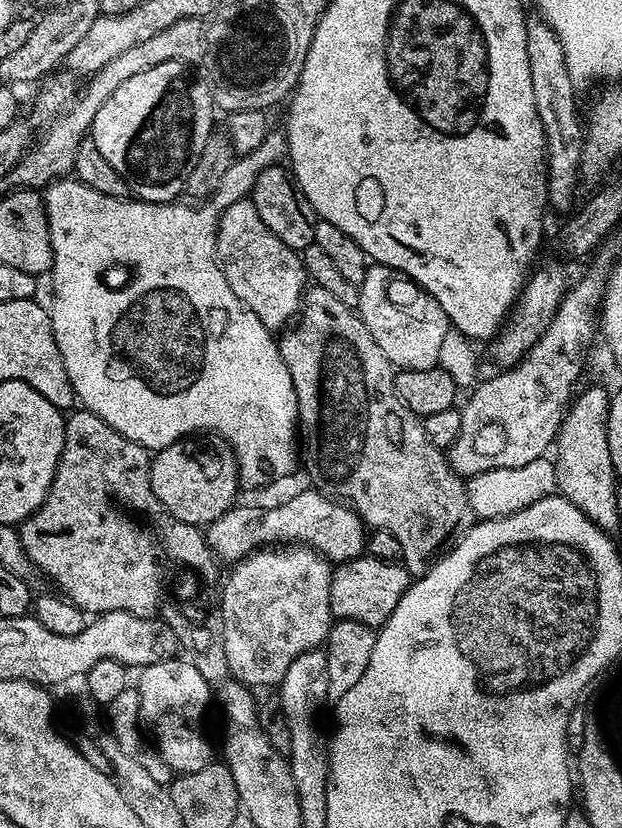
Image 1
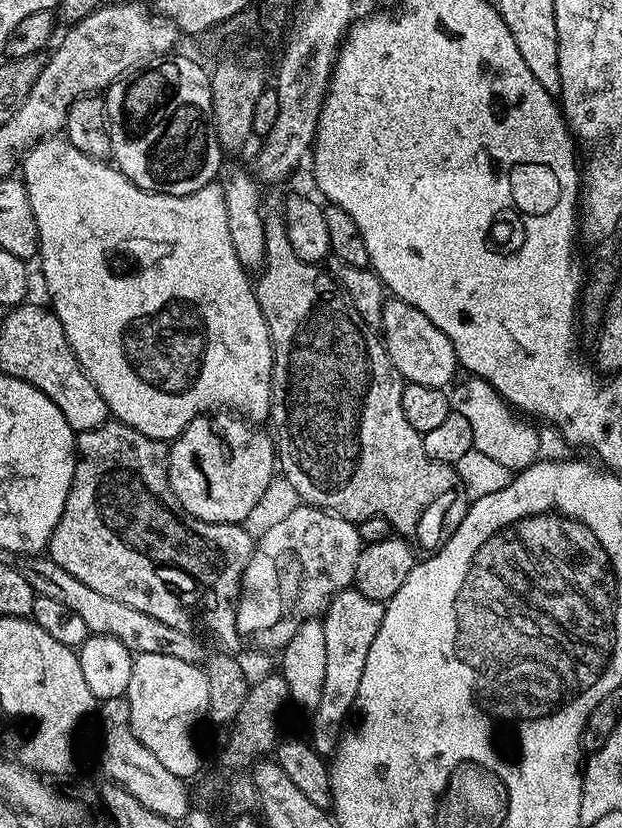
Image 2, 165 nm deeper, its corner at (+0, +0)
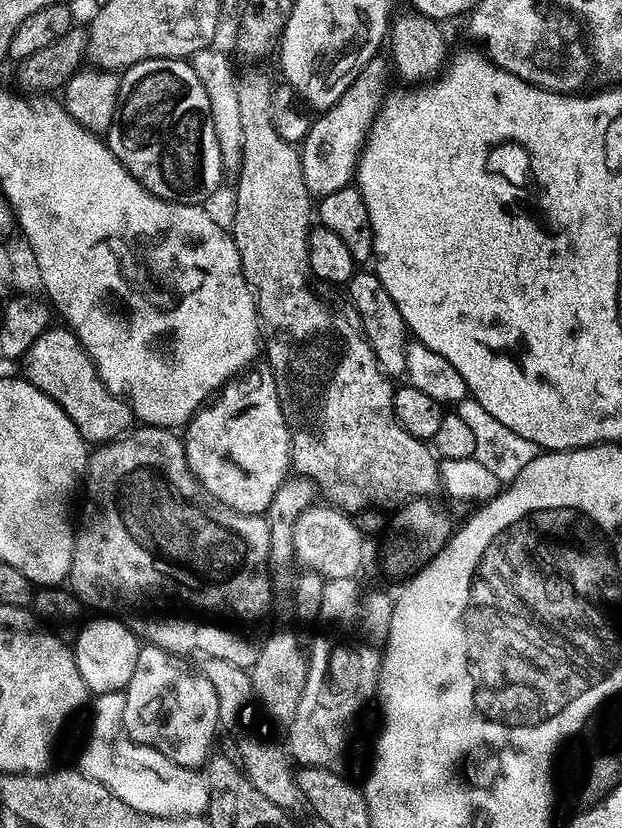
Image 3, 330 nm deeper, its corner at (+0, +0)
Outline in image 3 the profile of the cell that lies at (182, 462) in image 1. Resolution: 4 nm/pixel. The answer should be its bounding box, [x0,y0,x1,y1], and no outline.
[182,367,292,516]

